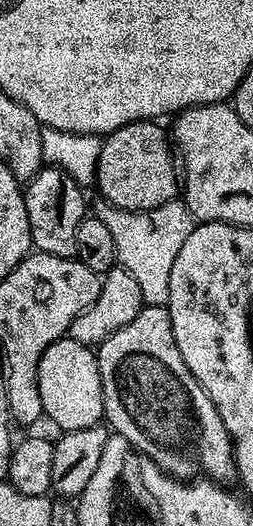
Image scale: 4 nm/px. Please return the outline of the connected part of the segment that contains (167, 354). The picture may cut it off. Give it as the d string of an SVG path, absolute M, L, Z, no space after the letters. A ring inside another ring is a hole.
M144 305L135 319L125 324L125 328L113 332L113 336L100 344L97 357L103 389L103 418L114 433L122 436L131 447L153 460L153 464L173 478L191 480L203 475L223 484L228 481L226 478L236 477L233 439L213 400L209 400L197 376L193 376L185 360L181 360L181 352L177 352L177 344L173 340L173 324L166 306Z

